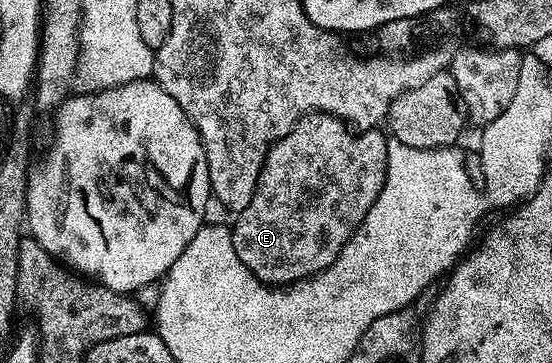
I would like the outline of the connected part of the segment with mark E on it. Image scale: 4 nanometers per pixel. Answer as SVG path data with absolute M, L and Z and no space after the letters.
M308 112L306 116L302 116L293 126L293 130L289 130L289 134L285 134L285 138L278 140L268 150L267 157L263 159L263 169L259 175L255 192L251 195L249 206L245 206L245 210L241 210L234 217L235 225L233 223L230 225L231 241L233 242L233 250L237 250L237 258L241 258L241 262L245 262L247 269L259 281L272 286L298 284L300 280L310 280L312 276L323 272L341 254L345 242L349 242L349 238L355 233L357 226L361 226L365 214L369 214L369 206L373 206L373 202L377 202L377 194L381 194L381 190L385 186L387 142L388 137L382 131L352 130L342 120L335 116L330 116L328 112Z

